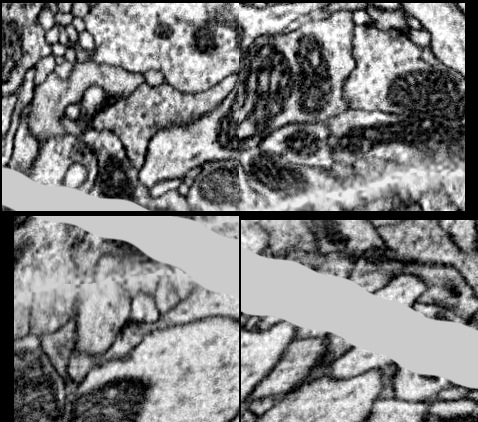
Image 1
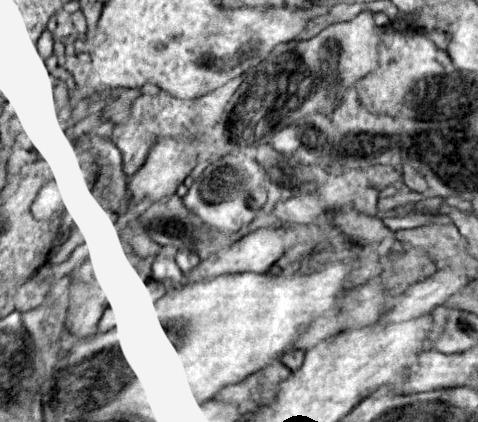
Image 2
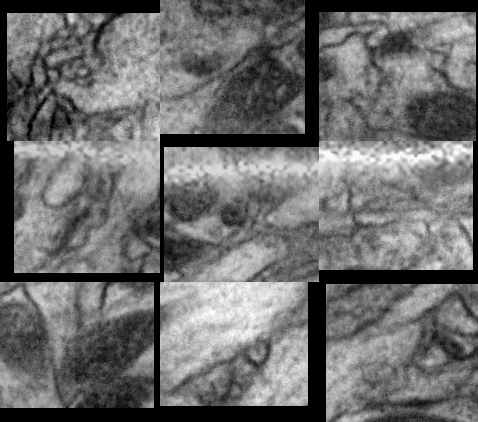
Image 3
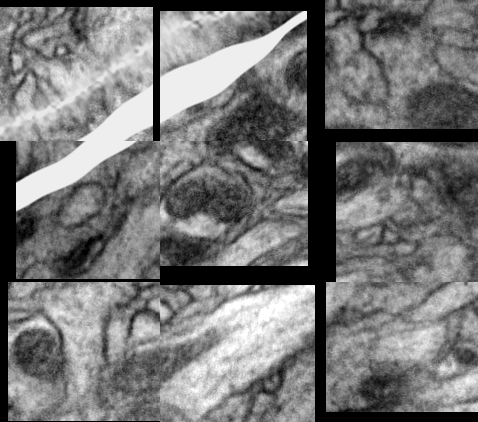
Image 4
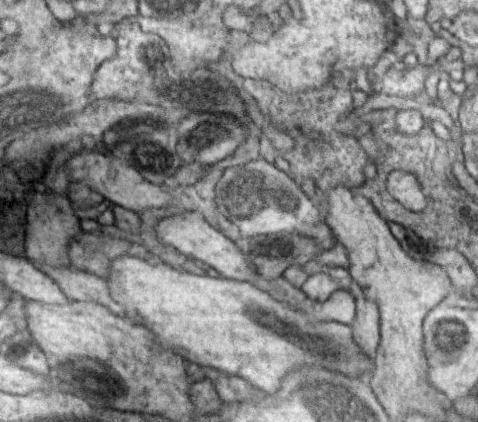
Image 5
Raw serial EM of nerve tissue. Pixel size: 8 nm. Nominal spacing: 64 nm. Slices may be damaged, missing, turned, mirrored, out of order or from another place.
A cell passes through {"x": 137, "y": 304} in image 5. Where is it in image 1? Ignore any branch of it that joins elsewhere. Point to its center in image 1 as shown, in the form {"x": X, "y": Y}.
{"x": 176, "y": 388}

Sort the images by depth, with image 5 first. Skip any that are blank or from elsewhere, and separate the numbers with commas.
5, 4, 3, 2, 1

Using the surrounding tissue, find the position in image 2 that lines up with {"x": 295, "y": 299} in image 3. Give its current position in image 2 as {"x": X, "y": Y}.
{"x": 331, "y": 306}

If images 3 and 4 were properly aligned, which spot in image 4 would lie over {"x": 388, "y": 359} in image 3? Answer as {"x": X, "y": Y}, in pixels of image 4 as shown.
{"x": 399, "y": 361}

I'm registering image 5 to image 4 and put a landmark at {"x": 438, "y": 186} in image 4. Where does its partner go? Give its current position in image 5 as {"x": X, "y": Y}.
{"x": 57, "y": 165}

